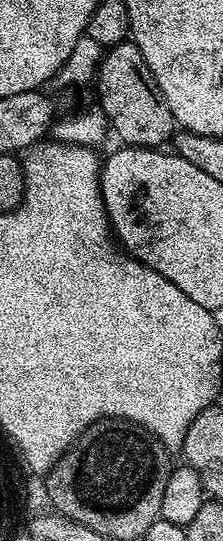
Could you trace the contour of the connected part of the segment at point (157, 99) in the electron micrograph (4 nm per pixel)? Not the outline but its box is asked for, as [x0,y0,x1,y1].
[97,41,176,149]

